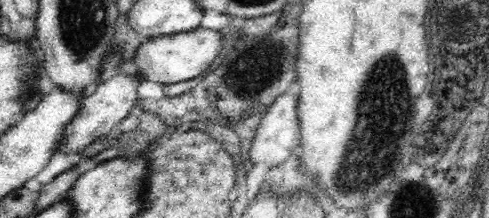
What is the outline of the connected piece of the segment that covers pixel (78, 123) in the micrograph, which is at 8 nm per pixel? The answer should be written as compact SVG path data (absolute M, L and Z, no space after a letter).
M119 72L108 81L101 82L83 98L77 113L62 130L60 138L54 145L54 152L65 152L76 158L79 152L85 151L96 139L113 133L121 120L133 109L133 104L138 102L137 87L142 80L139 75L132 76Z

